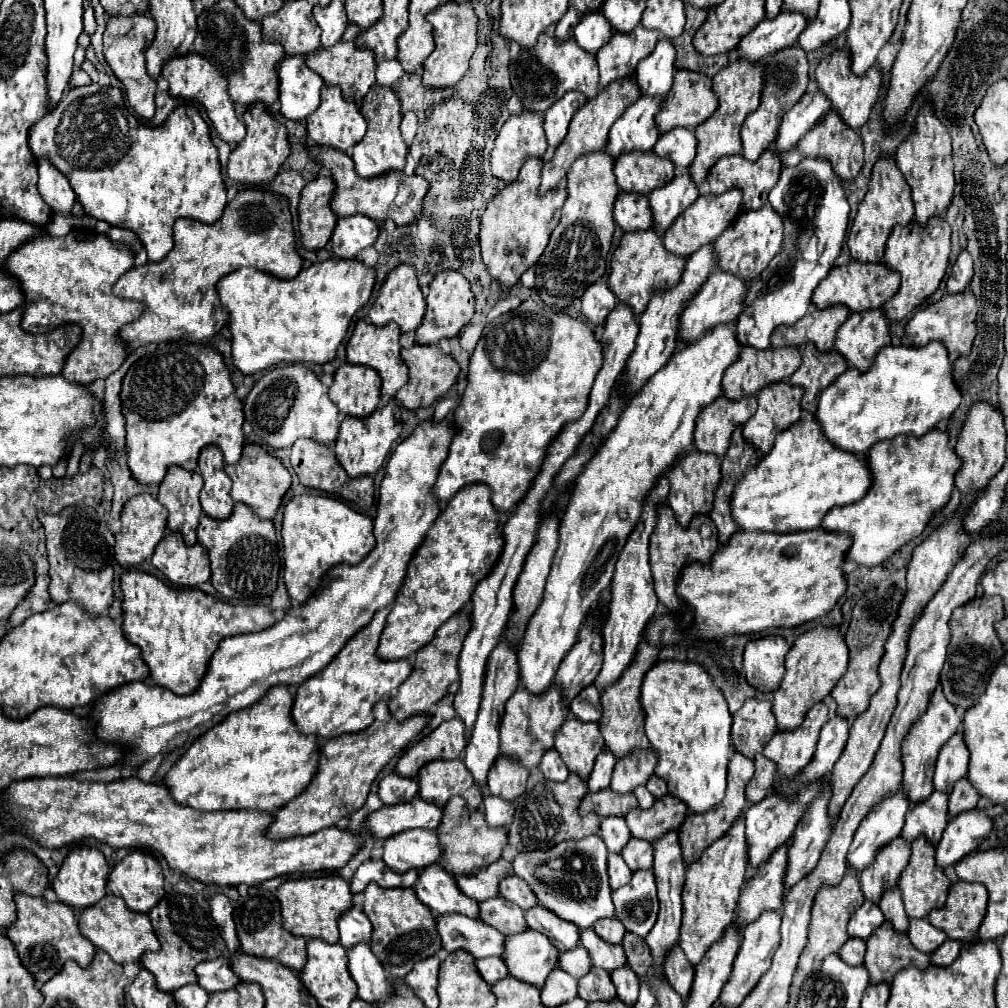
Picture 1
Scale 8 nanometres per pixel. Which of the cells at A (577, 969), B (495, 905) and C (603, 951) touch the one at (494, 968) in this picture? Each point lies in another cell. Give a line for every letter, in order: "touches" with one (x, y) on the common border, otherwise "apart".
A: apart
B: apart
C: apart

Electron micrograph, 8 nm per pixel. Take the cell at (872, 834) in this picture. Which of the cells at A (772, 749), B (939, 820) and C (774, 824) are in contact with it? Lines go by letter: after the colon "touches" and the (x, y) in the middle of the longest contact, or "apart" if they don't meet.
A: apart
B: touches (904, 821)
C: apart

